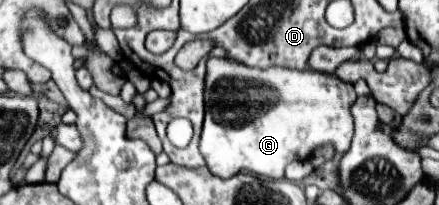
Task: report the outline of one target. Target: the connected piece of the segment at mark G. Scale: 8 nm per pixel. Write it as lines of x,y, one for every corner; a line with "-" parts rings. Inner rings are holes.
209,58
205,74
205,122
199,150
219,178
231,178
235,172
251,172
269,178
283,178
285,166
293,160
307,160
313,150
331,144
343,154
351,146
353,116
350,107
357,100
355,88
335,74
317,70
295,70
271,66
267,70
245,66
233,58

